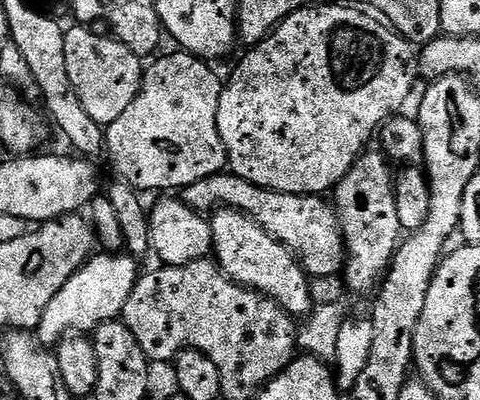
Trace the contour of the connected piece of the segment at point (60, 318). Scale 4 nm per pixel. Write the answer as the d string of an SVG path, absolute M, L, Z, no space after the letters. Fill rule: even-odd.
M97 252L55 292L43 312L35 337L46 348L56 347L70 332L92 332L122 313L139 277L138 259L125 252ZM77 329L77 330L73 330Z

